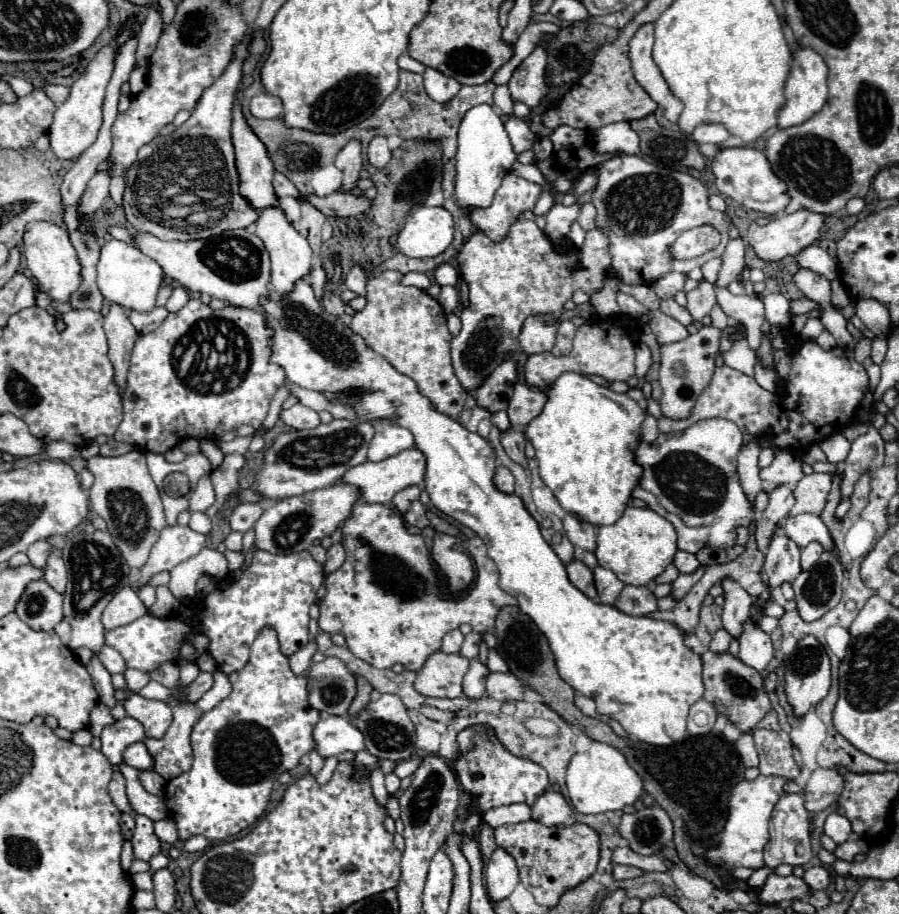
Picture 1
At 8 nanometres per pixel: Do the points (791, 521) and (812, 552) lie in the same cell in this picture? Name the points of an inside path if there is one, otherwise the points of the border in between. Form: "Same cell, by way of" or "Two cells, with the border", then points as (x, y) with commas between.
Two cells, with the border (801, 549), (805, 548), (808, 544), (810, 544), (810, 542), (813, 541), (820, 542), (820, 544), (822, 544), (822, 546), (825, 549)

